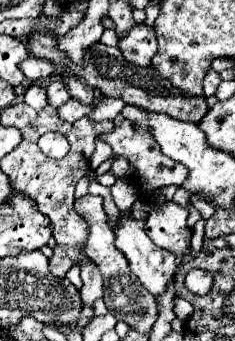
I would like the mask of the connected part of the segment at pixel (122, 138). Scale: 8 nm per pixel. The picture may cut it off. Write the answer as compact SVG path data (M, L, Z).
M118 115L114 119L114 131L108 133L108 135L102 135L102 139L114 149L114 155L120 155L120 157L128 159L128 163L134 169L134 179L140 185L141 190L144 191L141 193L145 198L146 193L152 194L164 185L181 186L188 176L188 169L164 155L150 133L138 133L134 129L134 125L128 119L124 119L122 115Z

